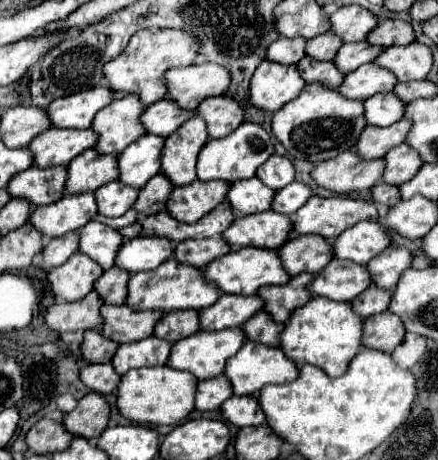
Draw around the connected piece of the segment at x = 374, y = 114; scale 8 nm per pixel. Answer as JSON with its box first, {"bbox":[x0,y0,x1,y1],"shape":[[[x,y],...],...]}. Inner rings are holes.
{"bbox":[365,93,405,127],"shape":[[[377,93],[365,101],[365,119],[369,125],[389,127],[403,119],[405,103],[393,93]]]}

